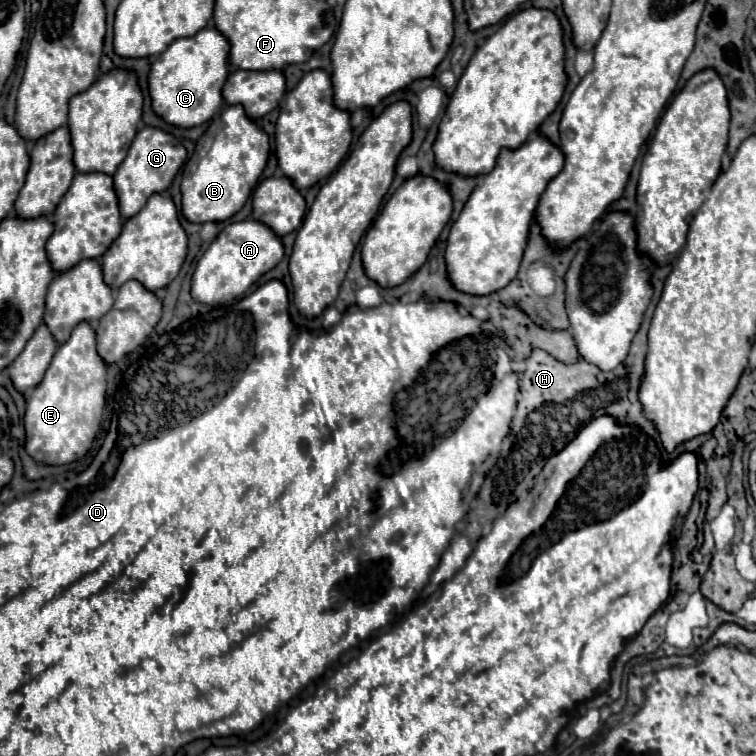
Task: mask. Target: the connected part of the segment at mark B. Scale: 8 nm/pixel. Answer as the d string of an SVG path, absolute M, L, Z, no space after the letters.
M240 104L226 106L218 118L212 120L207 131L196 143L194 153L182 168L181 195L182 212L190 222L222 222L234 216L248 200L252 190L256 188L270 154L270 138L268 134L256 126L256 122L244 112Z

